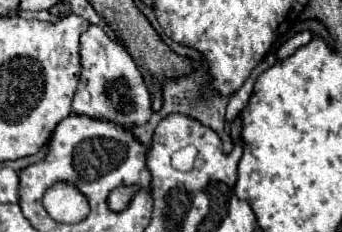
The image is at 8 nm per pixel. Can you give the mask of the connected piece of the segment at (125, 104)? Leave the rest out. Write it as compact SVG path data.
M91 25L81 37L81 77L79 91L73 97L73 111L93 119L107 119L117 125L143 125L151 117L151 95L145 87L143 75L139 73L131 55L97 25Z

